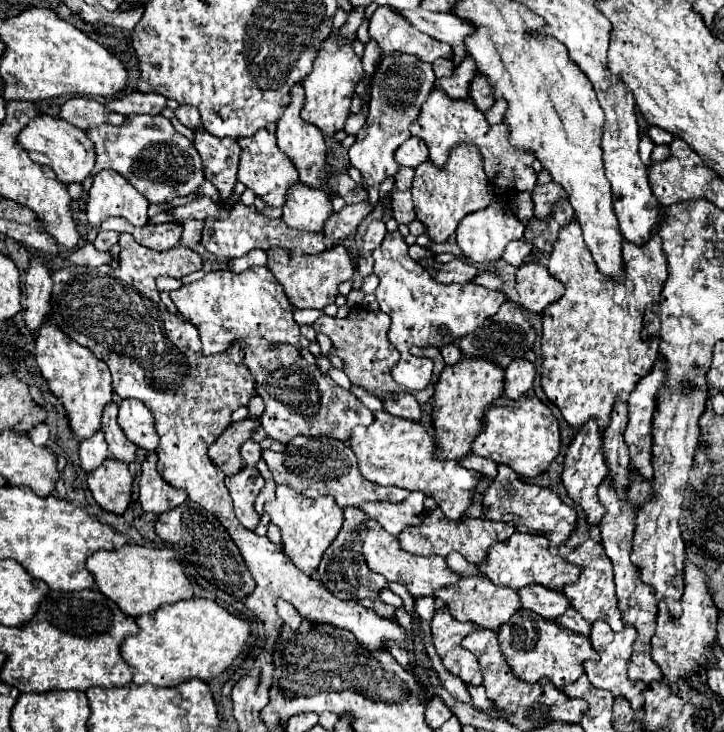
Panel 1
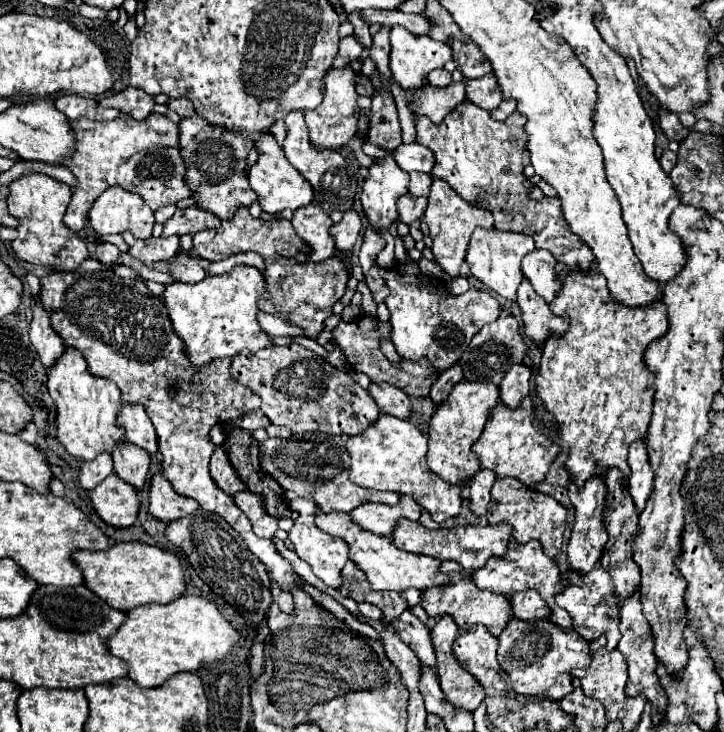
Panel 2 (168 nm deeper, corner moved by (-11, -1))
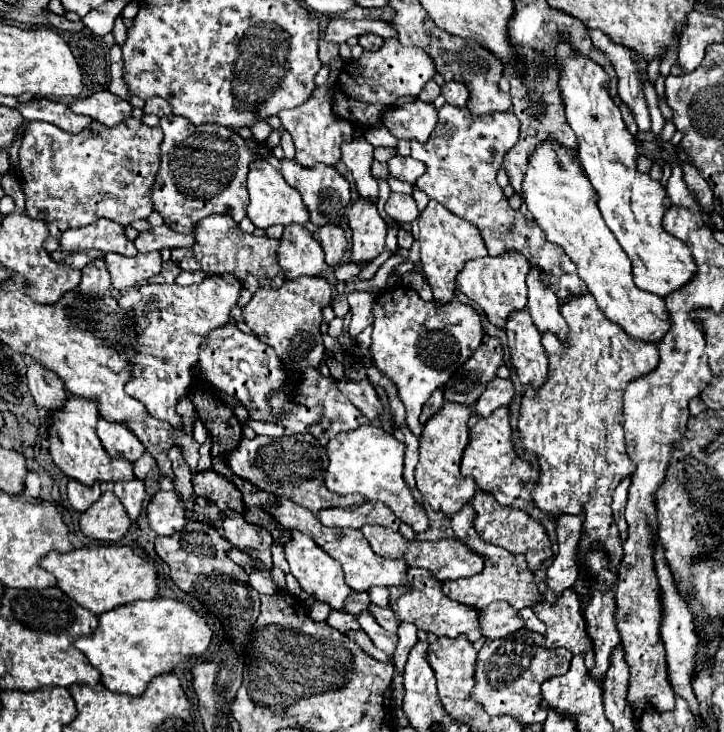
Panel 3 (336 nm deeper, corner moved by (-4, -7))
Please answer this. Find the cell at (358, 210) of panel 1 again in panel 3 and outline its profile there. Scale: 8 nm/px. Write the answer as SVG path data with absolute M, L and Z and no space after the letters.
M325 225L315 233L315 239L325 251L325 263L335 267L339 265L343 253L347 251L347 239L339 225Z

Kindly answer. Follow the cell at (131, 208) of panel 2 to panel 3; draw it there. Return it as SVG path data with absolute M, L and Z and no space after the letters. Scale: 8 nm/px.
M99 219L95 221L95 225L85 225L81 229L67 229L61 235L59 251L77 253L77 251L91 251L91 249L97 249L101 253L113 251L125 257L137 255L137 249L133 247L133 241L125 237L123 227L107 219Z

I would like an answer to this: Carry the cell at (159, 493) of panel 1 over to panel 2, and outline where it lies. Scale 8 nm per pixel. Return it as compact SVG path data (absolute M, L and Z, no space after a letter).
M156 473L152 477L152 481L150 481L150 513L156 519L174 521L196 509L198 509L198 503L190 497L178 495L172 489L170 481L162 473Z

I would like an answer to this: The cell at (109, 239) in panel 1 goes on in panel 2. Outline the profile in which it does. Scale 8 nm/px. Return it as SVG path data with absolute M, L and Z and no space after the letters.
M98 243L94 255L102 263L116 263L116 259L120 255L120 249L116 245L112 245L112 243Z

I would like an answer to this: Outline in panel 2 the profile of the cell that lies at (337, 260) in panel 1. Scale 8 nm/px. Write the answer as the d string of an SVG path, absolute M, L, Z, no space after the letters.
M276 255L274 261L266 261L266 287L272 303L284 315L288 315L298 327L306 331L306 337L316 339L324 327L324 319L332 315L332 307L346 291L346 283L350 279L350 271L346 263L332 255L320 263L296 263L296 259L284 259Z

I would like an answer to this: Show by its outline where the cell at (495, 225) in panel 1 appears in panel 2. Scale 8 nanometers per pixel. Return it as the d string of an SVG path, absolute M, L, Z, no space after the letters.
M476 229L472 233L466 261L472 263L472 275L486 283L490 289L498 291L506 299L516 299L516 289L522 281L520 261L522 257L534 249L534 239L530 235L514 233L514 231L496 231L496 229Z

